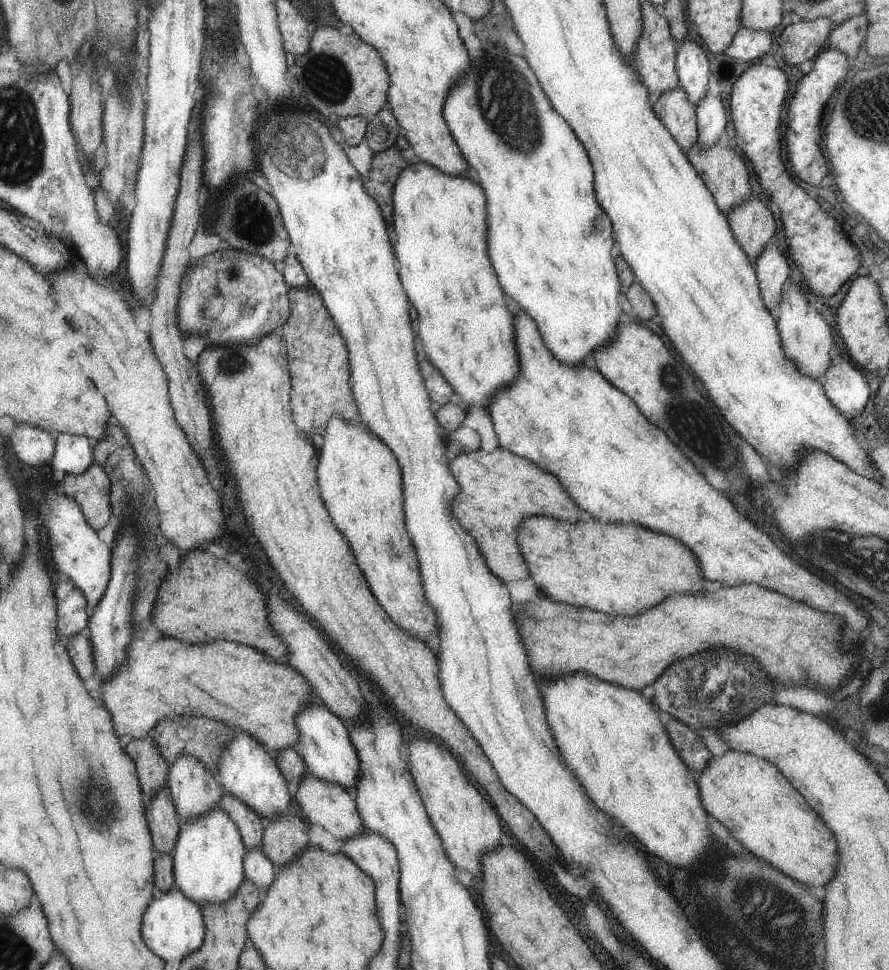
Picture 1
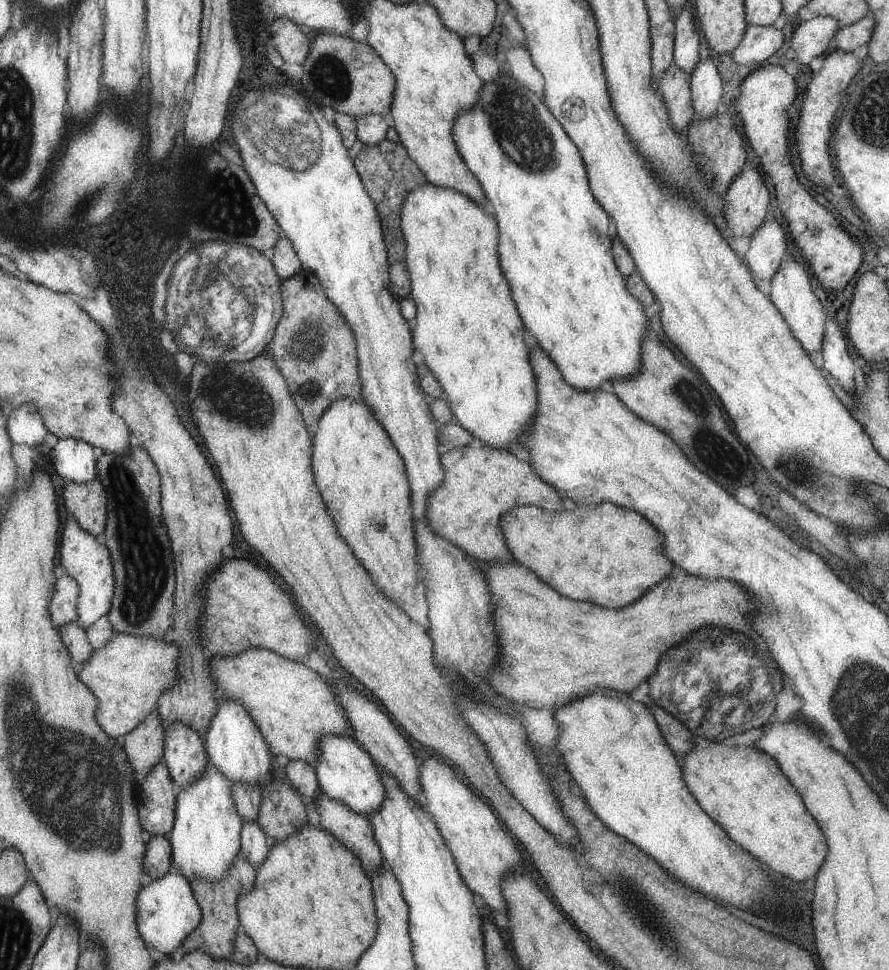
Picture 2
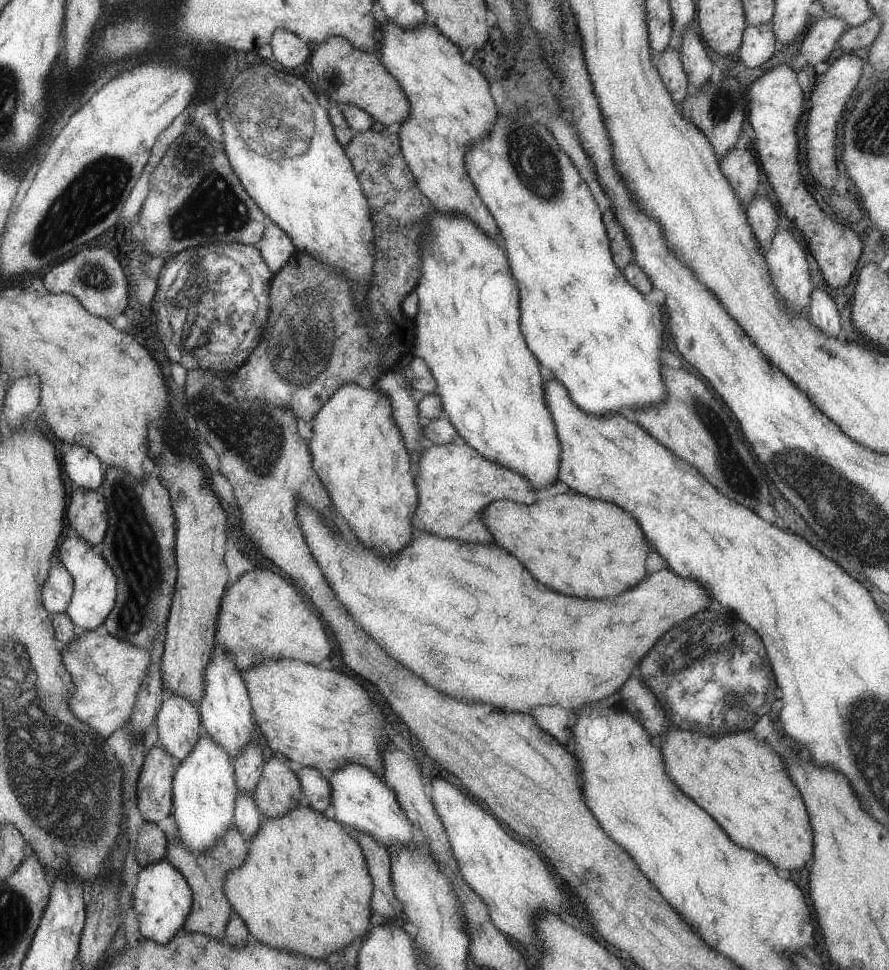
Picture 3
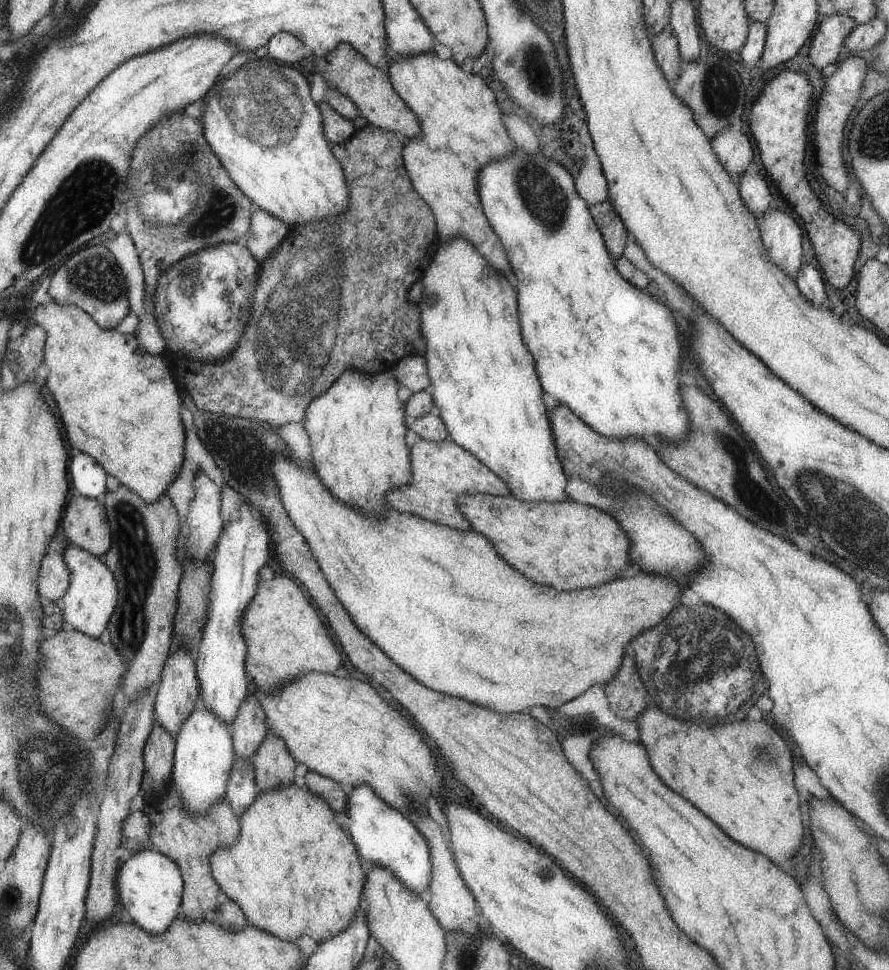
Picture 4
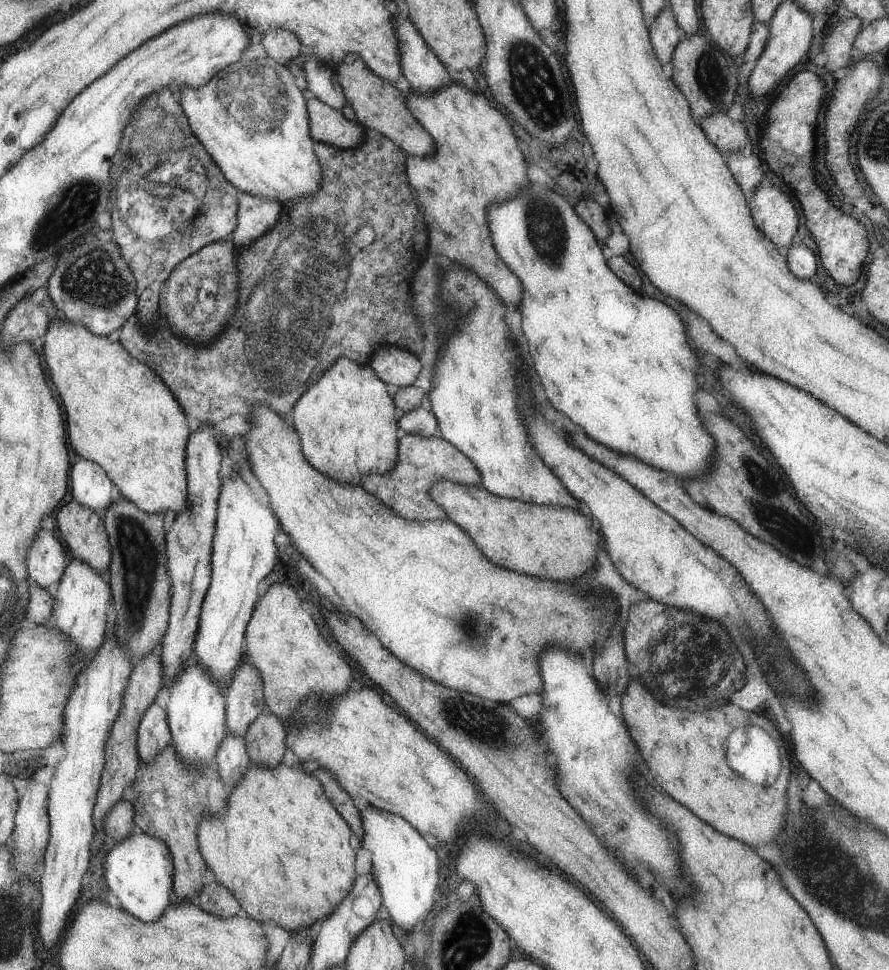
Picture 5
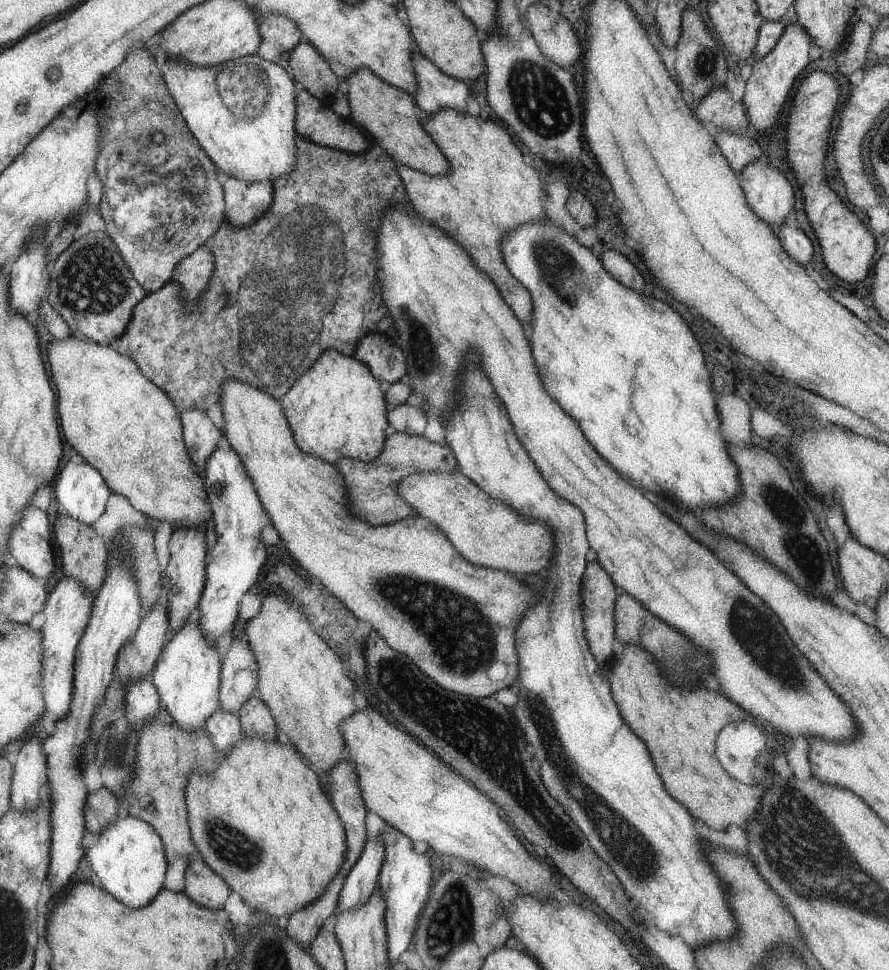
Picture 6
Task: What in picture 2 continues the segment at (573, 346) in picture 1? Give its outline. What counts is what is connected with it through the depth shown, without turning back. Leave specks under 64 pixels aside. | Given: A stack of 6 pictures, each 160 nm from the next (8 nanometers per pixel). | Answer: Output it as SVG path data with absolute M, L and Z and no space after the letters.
M499 70L496 78L483 82L479 96L480 98L478 98L478 102L475 102L474 108L460 113L454 119L453 139L463 162L478 180L490 207L494 210L494 219L500 228L500 244L498 244L500 266L502 266L502 272L504 272L504 276L512 288L512 298L516 302L516 309L520 312L520 319L524 324L529 340L546 352L550 361L556 364L564 382L576 390L584 390L584 392L601 390L603 382L611 382L612 384L616 378L630 378L630 376L638 374L642 370L642 340L649 329L650 318L648 318L648 314L644 314L642 302L638 302L634 296L630 296L630 292L624 286L626 278L622 278L622 274L618 272L618 268L614 264L612 244L610 244L610 236L608 236L610 216L600 206L600 202L594 198L594 194L591 194L592 190L590 190L580 151L574 146L574 142L566 136L566 132L562 130L558 120L550 114L550 110L544 106L544 102L534 92L530 92L520 82L516 82L510 74Z

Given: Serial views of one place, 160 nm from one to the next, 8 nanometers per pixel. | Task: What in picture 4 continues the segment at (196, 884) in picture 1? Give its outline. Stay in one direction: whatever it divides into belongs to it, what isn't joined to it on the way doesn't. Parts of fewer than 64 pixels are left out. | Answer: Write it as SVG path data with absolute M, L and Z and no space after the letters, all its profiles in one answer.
M204 705L195 711L175 736L176 755L173 761L173 785L182 804L193 815L204 815L227 796L227 786L236 756L231 728Z

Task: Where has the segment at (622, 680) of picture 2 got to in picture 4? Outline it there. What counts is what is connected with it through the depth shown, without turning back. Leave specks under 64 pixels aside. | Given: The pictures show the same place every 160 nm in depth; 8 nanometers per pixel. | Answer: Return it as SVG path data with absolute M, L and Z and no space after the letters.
M275 455L271 469L277 480L279 493L289 517L305 541L310 544L310 550L314 550L314 558L318 558L318 566L322 566L322 574L326 574L326 578L330 578L330 586L334 586L336 598L342 602L342 606L346 608L346 612L350 614L350 618L358 626L358 630L362 630L362 634L365 634L380 650L383 650L390 660L393 660L402 670L405 670L424 686L445 695L450 694L451 697L456 696L456 698L468 700L472 704L480 704L494 712L524 713L524 710L528 710L532 706L558 708L564 702L584 694L594 685L604 688L620 670L627 647L631 646L634 638L655 627L658 622L662 622L662 618L666 618L666 614L670 614L672 608L676 608L682 598L680 596L682 588L678 586L678 582L674 582L672 578L646 574L646 572L640 572L634 578L618 578L610 584L600 586L600 588L558 592L554 588L530 582L526 576L522 576L518 570L514 570L506 560L502 560L500 554L496 554L496 548L485 536L474 530L456 530L414 515L399 513L390 506L387 506L380 517L367 517L337 499L319 476L304 468L300 460L295 458L290 460L288 455Z

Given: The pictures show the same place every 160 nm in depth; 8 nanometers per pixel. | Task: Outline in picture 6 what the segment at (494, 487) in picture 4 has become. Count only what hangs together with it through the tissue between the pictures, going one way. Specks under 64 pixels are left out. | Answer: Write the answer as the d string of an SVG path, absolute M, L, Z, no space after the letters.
M404 403L397 406L390 412L387 410L387 419L390 426L390 432L386 437L383 451L372 462L359 461L348 457L341 458L336 465L340 474L346 481L347 491L349 494L349 507L351 511L362 520L373 524L374 526L395 526L398 521L408 517L418 516L415 508L407 503L407 500L398 492L398 485L402 479L414 473L454 473L457 470L457 460L452 449L448 445L441 446L427 437L422 436L424 429L428 426L426 411L420 405L412 406Z

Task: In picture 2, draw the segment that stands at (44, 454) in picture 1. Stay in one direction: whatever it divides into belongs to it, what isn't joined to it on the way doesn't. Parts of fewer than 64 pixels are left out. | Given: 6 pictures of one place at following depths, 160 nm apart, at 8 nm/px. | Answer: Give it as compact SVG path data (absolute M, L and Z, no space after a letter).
M34 405L11 408L8 417L9 435L14 444L28 444L34 449L44 442L48 430Z

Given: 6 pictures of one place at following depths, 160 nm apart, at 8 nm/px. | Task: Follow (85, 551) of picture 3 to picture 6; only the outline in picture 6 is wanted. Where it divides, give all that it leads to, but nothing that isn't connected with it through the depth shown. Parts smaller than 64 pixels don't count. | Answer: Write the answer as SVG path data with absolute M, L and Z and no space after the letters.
M61 576L53 582L49 601L43 610L46 621L39 629L43 634L43 695L47 711L54 714L56 720L69 715L76 680L76 654L93 616L95 596L82 581Z

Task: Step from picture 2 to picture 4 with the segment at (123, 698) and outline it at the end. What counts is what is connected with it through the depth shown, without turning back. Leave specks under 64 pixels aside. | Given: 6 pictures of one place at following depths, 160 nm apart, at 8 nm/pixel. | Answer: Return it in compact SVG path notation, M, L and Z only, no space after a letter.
M74 628L49 633L41 642L37 689L42 710L79 740L94 740L109 724L116 688L127 674L127 660L110 642Z

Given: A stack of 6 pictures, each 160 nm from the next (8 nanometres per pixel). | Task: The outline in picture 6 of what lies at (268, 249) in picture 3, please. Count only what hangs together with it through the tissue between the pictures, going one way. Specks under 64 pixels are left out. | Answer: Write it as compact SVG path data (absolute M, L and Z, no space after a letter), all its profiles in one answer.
M230 177L224 185L226 214L235 227L253 225L270 208L275 200L273 183L251 183Z

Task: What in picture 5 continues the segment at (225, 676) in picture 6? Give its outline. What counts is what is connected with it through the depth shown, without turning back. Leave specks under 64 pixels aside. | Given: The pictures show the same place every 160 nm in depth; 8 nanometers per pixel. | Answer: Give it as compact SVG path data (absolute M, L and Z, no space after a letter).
M242 662L228 686L224 691L227 732L244 739L251 723L267 712L263 682L250 663Z

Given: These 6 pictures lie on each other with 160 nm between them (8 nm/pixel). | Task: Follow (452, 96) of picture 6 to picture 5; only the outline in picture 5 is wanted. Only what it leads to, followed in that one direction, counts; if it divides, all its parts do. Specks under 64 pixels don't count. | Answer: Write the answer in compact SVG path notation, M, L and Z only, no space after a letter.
M395 17L395 33L399 42L400 71L411 84L412 91L428 94L453 80L446 67L426 44L409 17Z

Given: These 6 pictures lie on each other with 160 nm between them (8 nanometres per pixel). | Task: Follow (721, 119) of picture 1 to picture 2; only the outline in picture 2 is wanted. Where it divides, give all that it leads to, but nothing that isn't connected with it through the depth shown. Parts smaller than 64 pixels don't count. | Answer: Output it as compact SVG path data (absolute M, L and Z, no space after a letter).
M708 54L701 55L701 59L689 78L695 118L705 121L718 112L718 105L722 98L722 77L708 58Z

